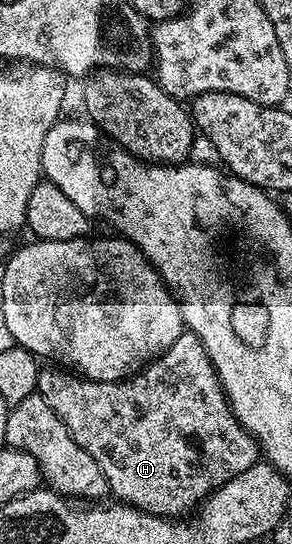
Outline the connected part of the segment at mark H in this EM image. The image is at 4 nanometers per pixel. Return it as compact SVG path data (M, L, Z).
M184 332L161 357L122 382L95 382L63 368L51 369L55 370L40 369L38 394L57 412L69 436L97 460L108 491L126 505L179 520L190 515L217 488L260 461L258 442L231 410L219 374L196 334Z

